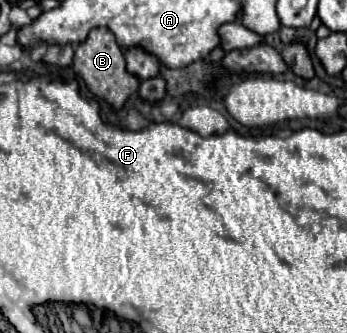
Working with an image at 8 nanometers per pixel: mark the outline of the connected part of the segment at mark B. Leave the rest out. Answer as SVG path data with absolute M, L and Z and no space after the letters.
M95 28L89 32L89 38L85 40L85 44L79 44L75 48L75 58L73 58L73 70L77 76L81 76L87 84L87 88L103 98L115 112L123 108L123 104L127 102L127 98L137 92L139 88L139 80L135 76L131 76L125 70L125 58L123 58L123 50L121 46L115 42L115 36L111 30L107 28Z

